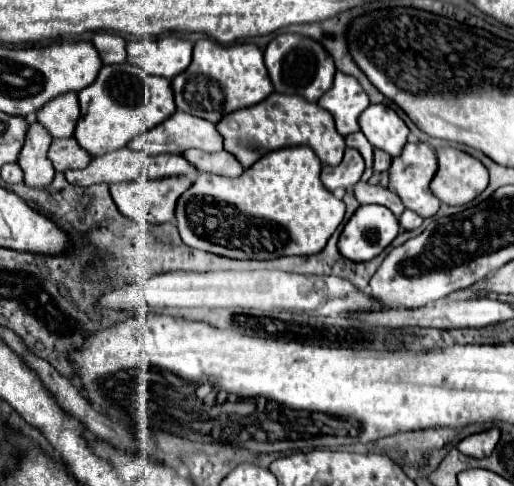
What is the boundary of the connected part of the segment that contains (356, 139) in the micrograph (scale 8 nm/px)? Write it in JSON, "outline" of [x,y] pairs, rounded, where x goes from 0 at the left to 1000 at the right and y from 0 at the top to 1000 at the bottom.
{"outline":[[[702,270],[675,278],[671,294],[675,294],[675,302],[687,302],[706,319],[706,327],[714,331],[714,344],[726,340],[726,302],[722,302],[722,294],[714,290],[714,282]]]}

